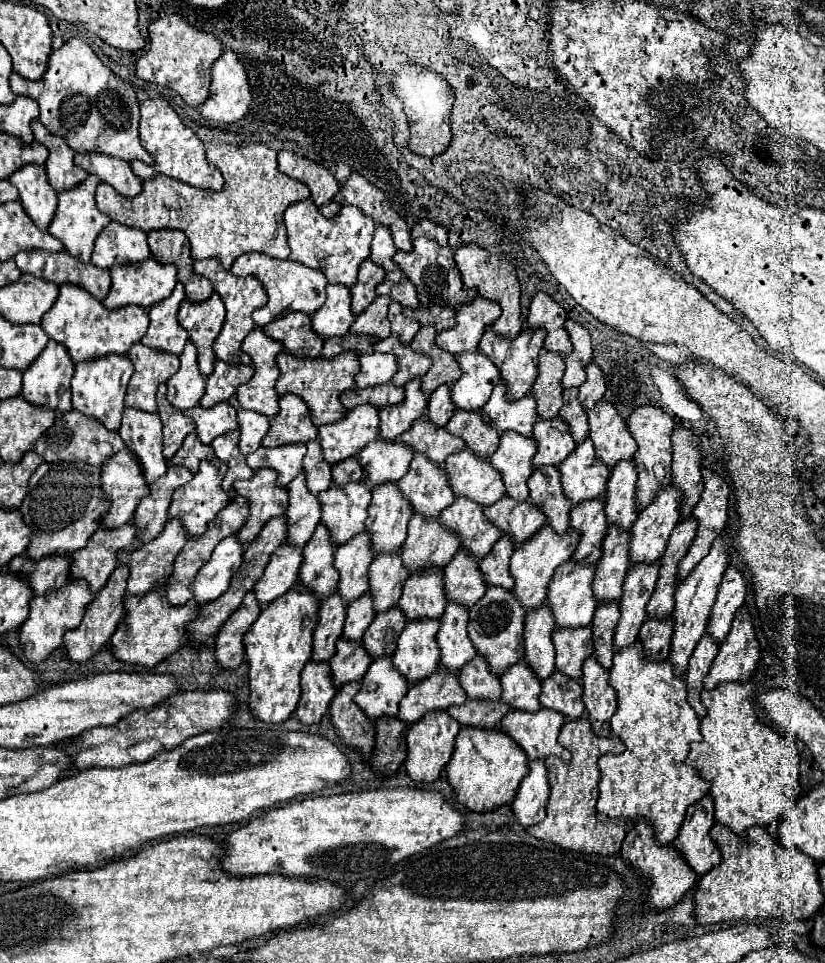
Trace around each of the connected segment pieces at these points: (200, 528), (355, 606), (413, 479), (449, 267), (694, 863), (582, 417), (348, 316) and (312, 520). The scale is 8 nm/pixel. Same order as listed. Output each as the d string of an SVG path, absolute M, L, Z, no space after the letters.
M206 460L202 462L198 474L194 474L194 478L178 488L174 492L174 498L172 498L172 504L170 504L170 510L168 510L168 518L178 518L188 534L188 538L194 538L198 534L204 534L206 532L206 524L216 518L216 514L230 502L230 496L222 490L220 482L226 474L226 464L224 462L218 462L218 460Z
M364 594L362 598L354 600L346 608L346 622L344 622L342 636L360 642L372 620L374 620L374 610L370 610L370 598L366 598L366 594Z
M414 456L410 470L398 482L398 488L410 502L410 508L424 518L438 518L440 512L454 502L446 472L442 466L430 466L426 458Z
M418 222L412 228L412 252L402 254L398 252L396 258L392 258L404 276L416 286L420 306L452 306L458 308L462 304L468 304L476 298L474 290L464 290L456 262L454 262L454 252L448 248L448 238L446 230L442 226L434 226L434 222Z
M706 796L696 806L690 806L678 838L672 842L686 864L692 866L698 876L704 876L720 862L720 850L710 838L710 828L714 826L712 804L712 798Z
M566 390L564 392L564 406L560 410L560 418L568 424L570 434L576 444L584 442L588 438L588 416L582 404L578 402L578 390Z
M328 284L324 306L312 314L312 328L324 338L346 336L356 320L350 308L350 292L346 286Z
M304 472L298 474L288 484L288 496L290 506L286 510L286 526L288 526L288 538L286 542L290 546L304 548L306 542L312 538L318 522L320 522L320 502L316 502L316 496L308 494L306 488L306 476Z

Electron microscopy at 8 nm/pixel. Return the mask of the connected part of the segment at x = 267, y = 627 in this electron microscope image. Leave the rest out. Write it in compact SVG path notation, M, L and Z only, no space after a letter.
M302 584L290 588L272 602L244 634L244 650L248 658L250 698L248 706L254 718L280 724L290 718L300 700L300 672L310 660L312 632L318 622L318 600Z

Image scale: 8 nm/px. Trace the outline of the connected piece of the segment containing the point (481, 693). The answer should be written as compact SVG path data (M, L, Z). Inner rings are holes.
M478 656L460 670L458 682L470 700L500 700L500 680L486 670L486 662L482 662Z

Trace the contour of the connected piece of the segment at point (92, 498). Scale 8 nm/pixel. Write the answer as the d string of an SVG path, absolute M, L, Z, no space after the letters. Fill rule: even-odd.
M58 462L40 464L28 482L28 494L20 506L24 524L32 530L26 556L32 560L48 558L52 554L70 556L82 550L90 536L100 528L102 514L110 502L100 488L100 468L84 462Z

